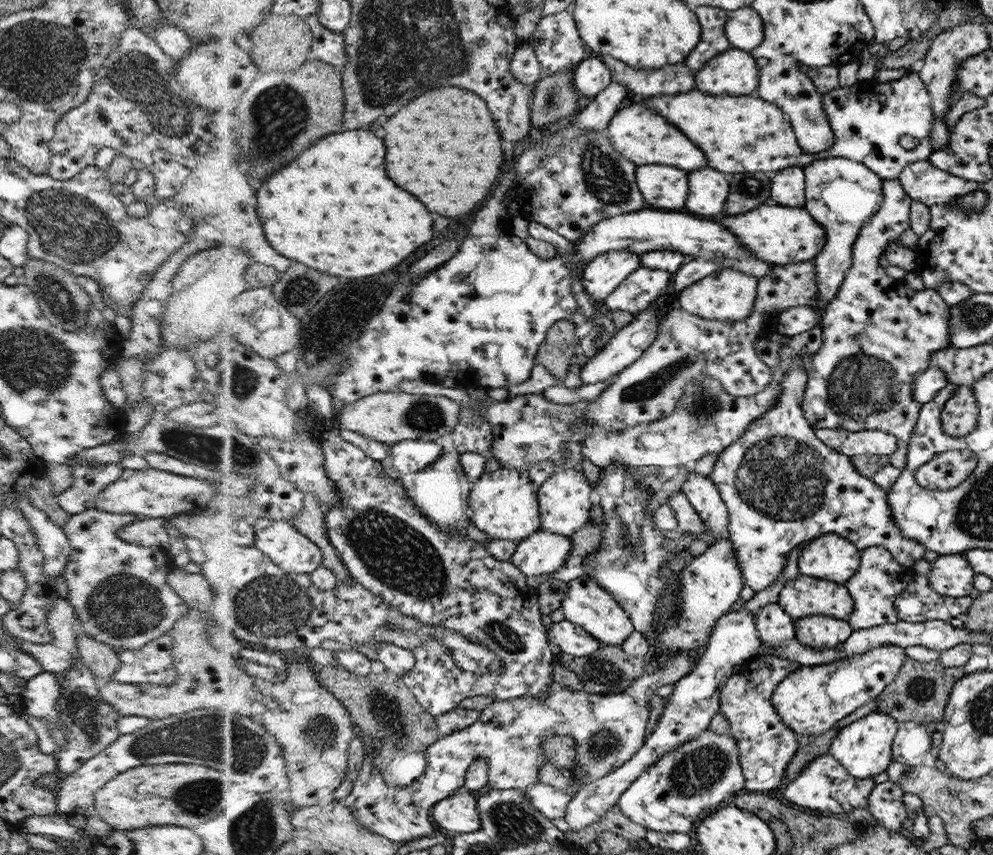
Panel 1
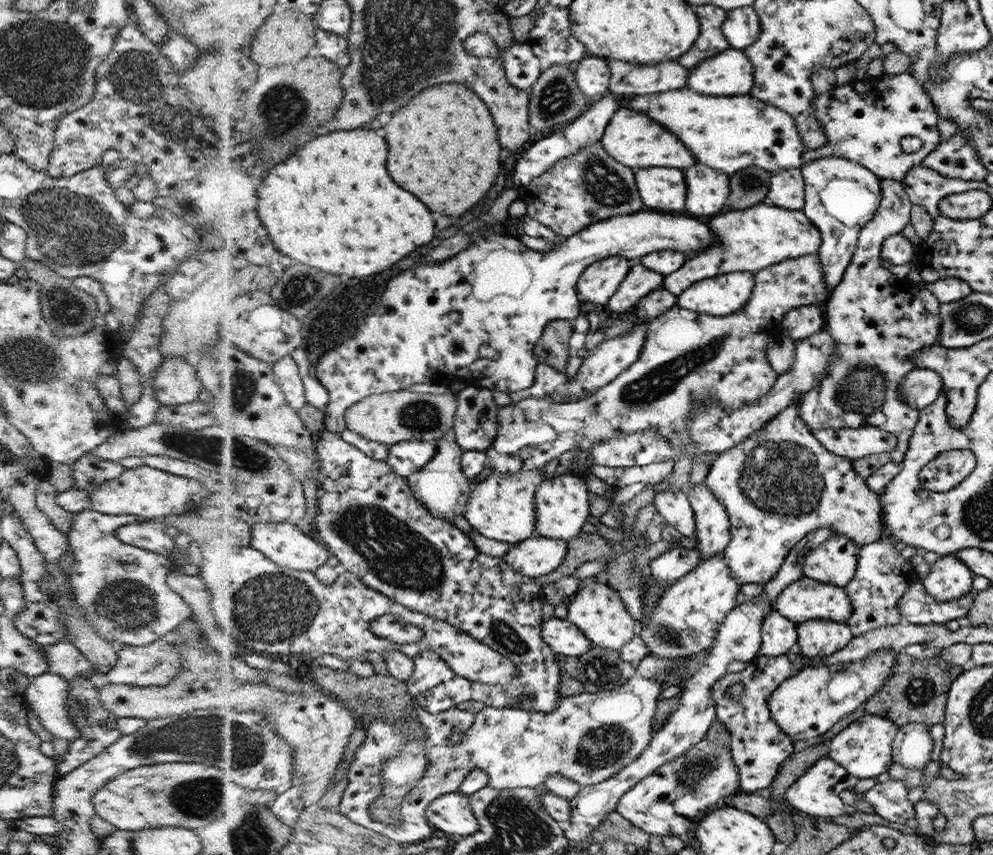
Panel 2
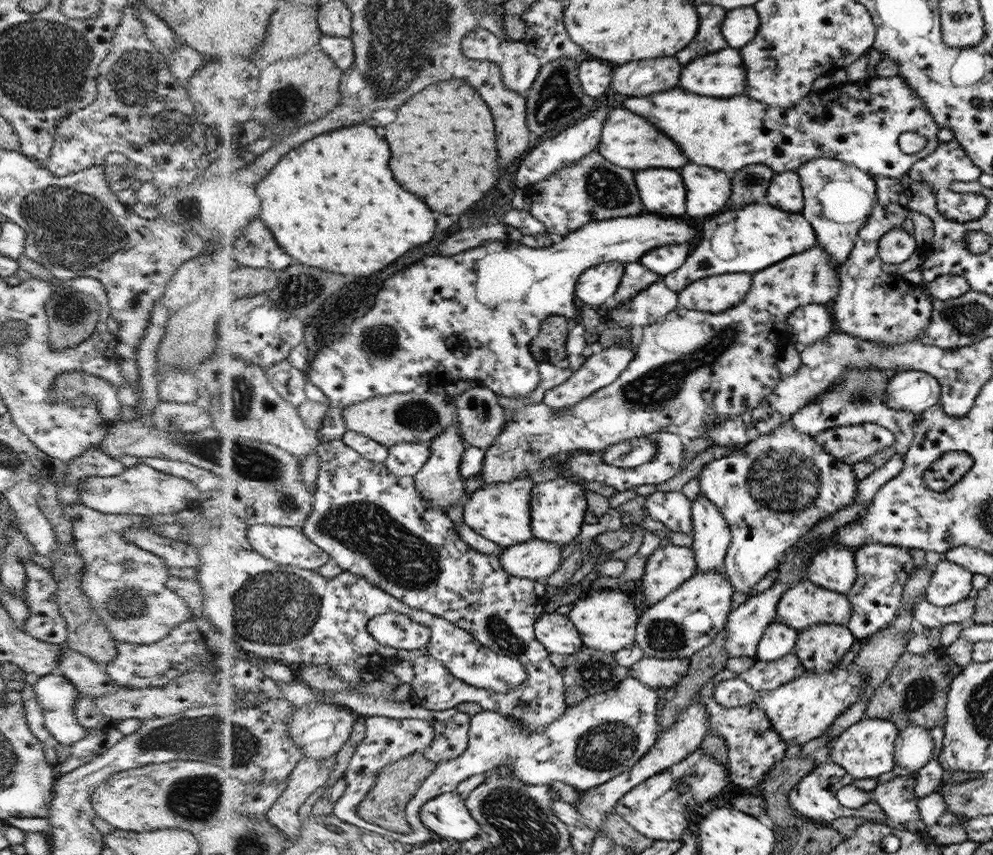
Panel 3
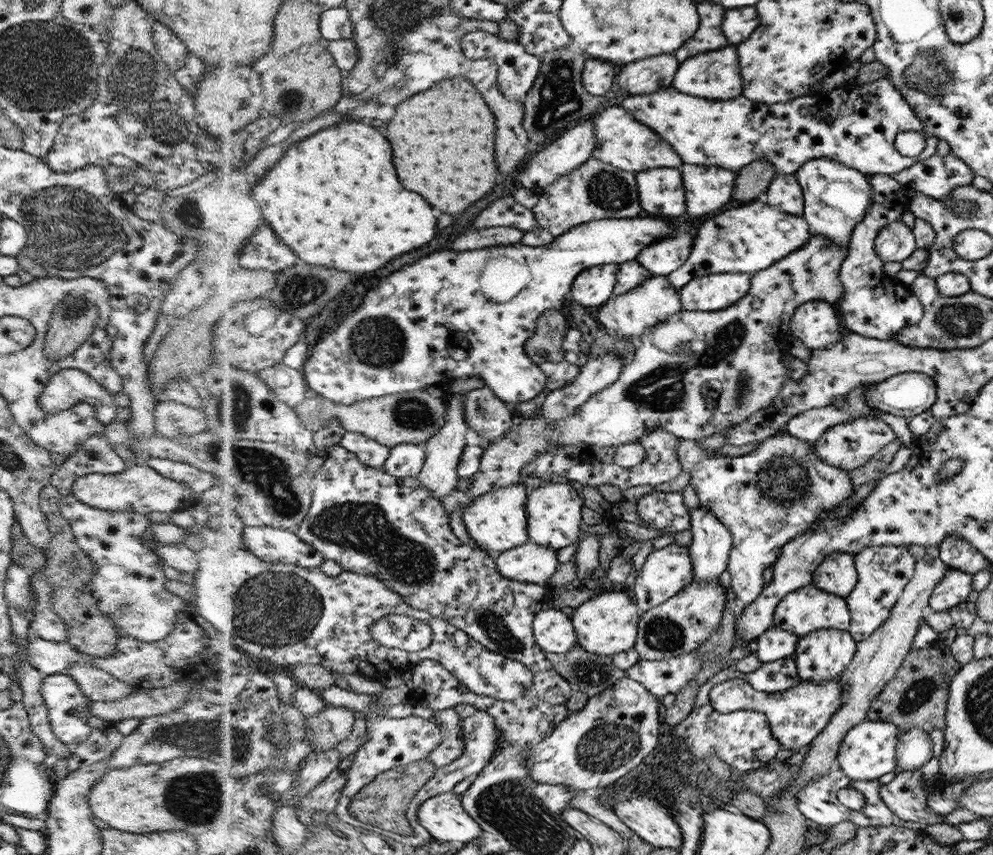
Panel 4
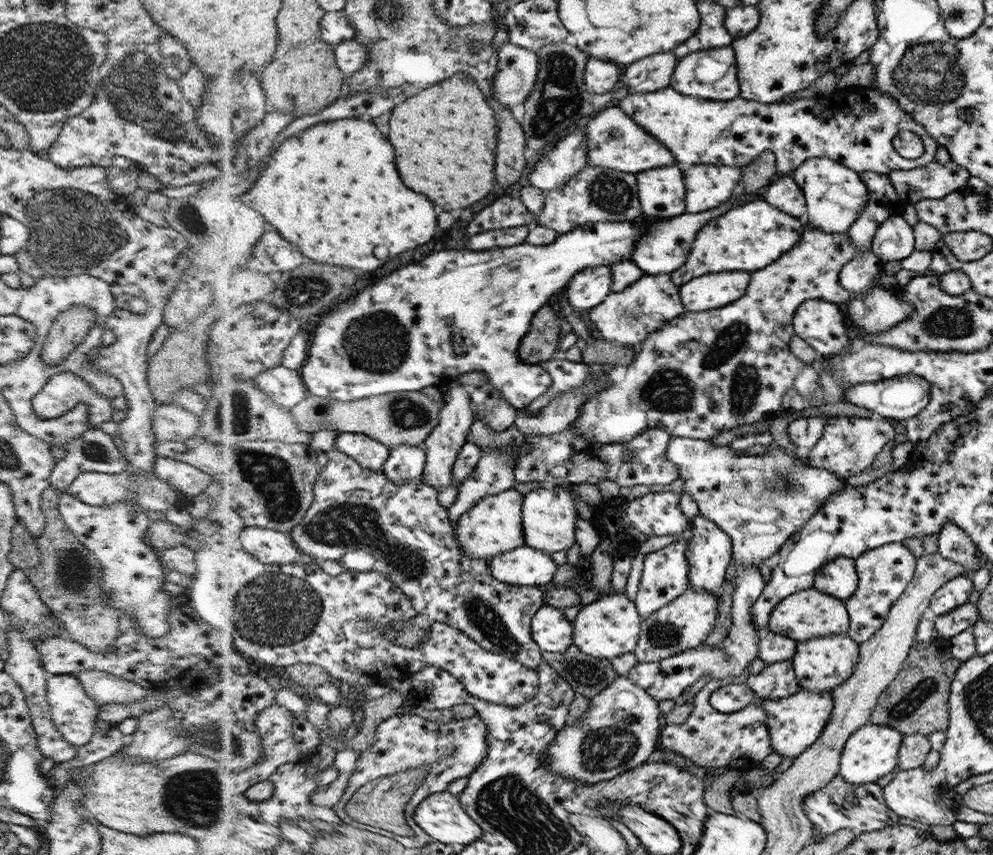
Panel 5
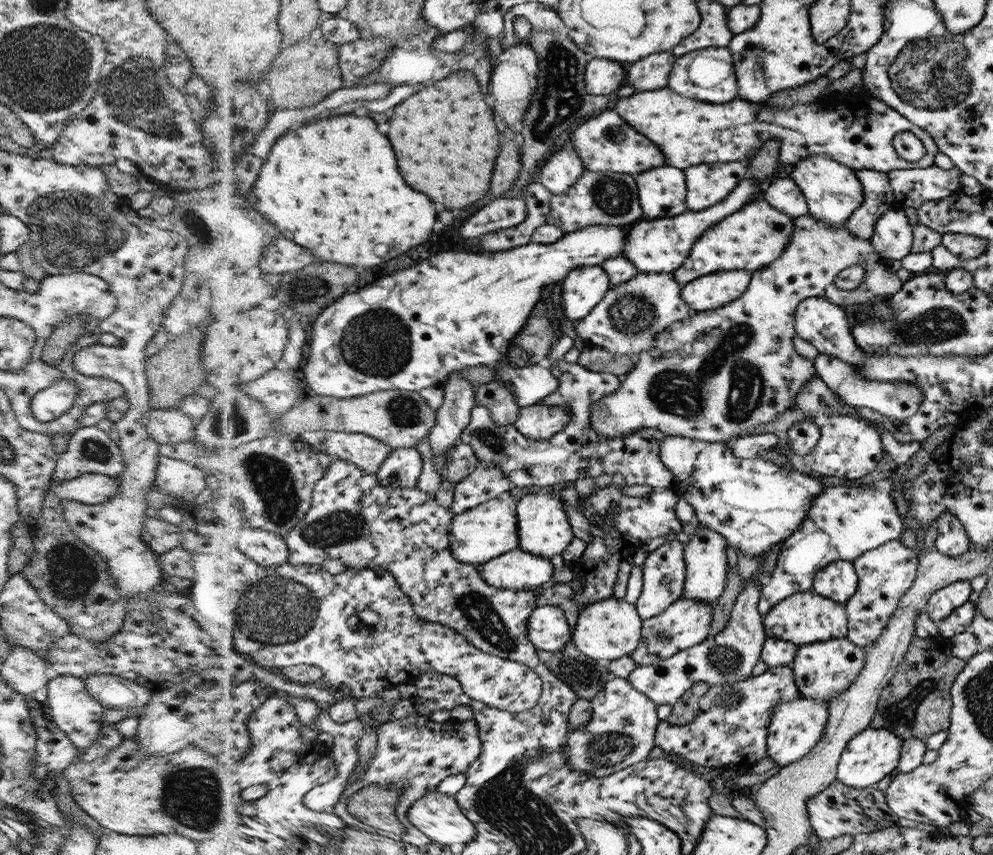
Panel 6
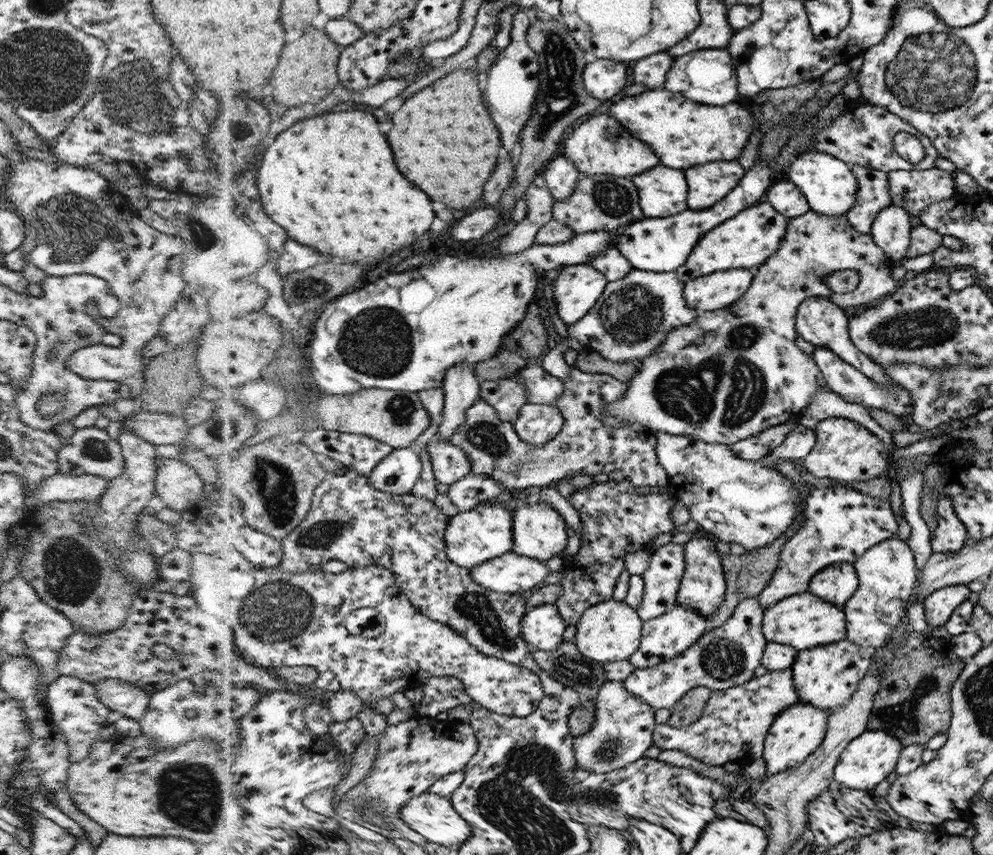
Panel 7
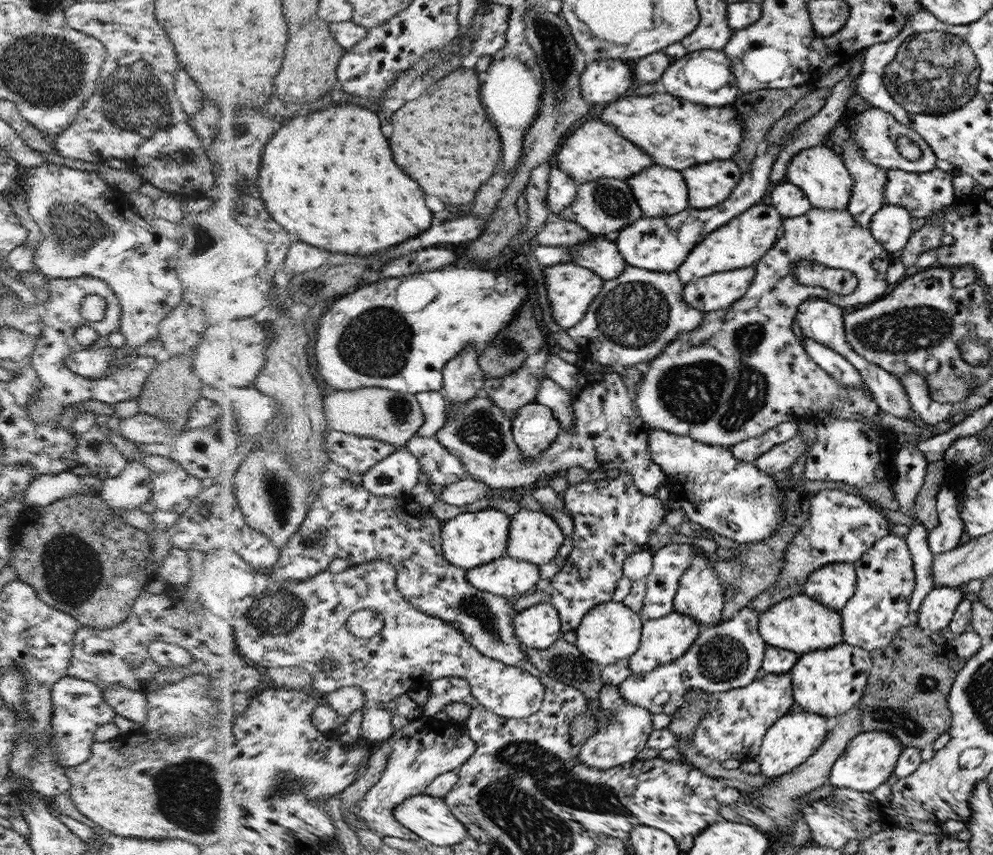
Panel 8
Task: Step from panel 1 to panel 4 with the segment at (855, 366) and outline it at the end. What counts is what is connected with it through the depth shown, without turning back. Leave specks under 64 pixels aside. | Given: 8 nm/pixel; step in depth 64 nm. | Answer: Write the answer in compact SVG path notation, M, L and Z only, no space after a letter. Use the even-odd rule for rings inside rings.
M869 174L869 181L873 185L874 204L866 213L864 220L854 229L850 241L850 254L842 261L840 279L844 297L834 308L845 332L864 335L865 338L889 340L897 338L903 329L911 325L918 325L925 317L925 306L913 294L911 286L903 284L898 279L890 280L881 268L884 263L874 250L874 242L878 232L886 224L901 220L902 214L908 208L909 194L904 192L902 185L892 175ZM862 383L858 385L857 388L850 389L850 392L846 393L845 396L838 397L838 400L830 403L829 405L824 405L822 407L816 407L813 409L808 409L800 412L796 416L792 417L787 425L785 426L787 432L790 435L797 436L805 442L810 442L815 444L819 441L830 428L837 426L838 424L842 425L848 422L853 422L856 418L874 418L879 420L880 423L887 425L896 436L897 442L900 446L906 446L906 448L912 448L914 445L913 432L909 428L909 419L902 415L893 415L884 413L874 407L870 406L869 402L866 401L866 390L869 390L874 386L874 383Z

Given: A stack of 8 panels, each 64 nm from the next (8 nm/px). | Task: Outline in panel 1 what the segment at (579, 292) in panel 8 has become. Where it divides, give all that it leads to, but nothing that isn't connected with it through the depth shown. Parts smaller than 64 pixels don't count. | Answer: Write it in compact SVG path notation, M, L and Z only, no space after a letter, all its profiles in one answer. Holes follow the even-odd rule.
M612 249L586 265L585 287L597 302L605 302L622 281L640 266L642 266L640 255L629 250Z

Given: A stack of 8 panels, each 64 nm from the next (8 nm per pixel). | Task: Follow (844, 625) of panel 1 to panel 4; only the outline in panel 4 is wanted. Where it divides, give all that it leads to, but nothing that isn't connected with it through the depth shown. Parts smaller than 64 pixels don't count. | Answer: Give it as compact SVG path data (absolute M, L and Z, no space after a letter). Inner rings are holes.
M818 629L800 637L797 642L793 659L798 665L798 675L802 681L830 681L834 677L842 678L846 668L849 668L857 654L857 641L849 631L838 629Z

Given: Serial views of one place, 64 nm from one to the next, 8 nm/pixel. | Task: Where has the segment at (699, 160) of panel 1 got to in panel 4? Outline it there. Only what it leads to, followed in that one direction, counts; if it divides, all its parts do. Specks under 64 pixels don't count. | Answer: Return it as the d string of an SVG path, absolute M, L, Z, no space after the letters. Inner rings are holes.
M610 104L606 110L601 110L594 116L593 122L596 146L592 150L592 157L602 162L635 173L650 168L674 168L682 164L682 158L674 152L674 148L666 140L662 140L646 124L640 124L639 119L632 118L620 104Z

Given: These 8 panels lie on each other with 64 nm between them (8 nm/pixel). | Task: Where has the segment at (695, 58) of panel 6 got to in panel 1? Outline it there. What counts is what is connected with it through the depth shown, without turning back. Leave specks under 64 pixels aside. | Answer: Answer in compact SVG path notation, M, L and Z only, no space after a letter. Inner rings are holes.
M732 48L722 54L722 58L714 58L696 74L696 88L706 94L724 94L730 96L755 95L760 88L760 67L757 59L749 51Z

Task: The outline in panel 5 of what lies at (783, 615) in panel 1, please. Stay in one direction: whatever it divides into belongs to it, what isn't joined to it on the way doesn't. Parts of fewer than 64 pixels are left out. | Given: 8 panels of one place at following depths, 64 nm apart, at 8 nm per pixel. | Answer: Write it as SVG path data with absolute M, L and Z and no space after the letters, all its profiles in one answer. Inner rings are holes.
M766 630L758 641L758 658L767 664L792 659L798 643L790 636Z

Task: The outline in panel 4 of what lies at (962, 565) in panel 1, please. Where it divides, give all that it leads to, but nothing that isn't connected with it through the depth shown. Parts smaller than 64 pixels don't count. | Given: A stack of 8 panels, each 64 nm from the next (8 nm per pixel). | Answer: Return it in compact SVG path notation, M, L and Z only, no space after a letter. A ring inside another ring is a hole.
M957 569L949 570L945 577L934 585L929 605L934 611L952 609L968 600L973 590L973 575Z

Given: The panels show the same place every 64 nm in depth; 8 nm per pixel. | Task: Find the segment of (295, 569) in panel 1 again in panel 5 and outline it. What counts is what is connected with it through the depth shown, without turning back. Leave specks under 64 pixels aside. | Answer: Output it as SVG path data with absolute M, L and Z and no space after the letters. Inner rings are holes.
M246 527L241 539L245 548L262 562L271 565L303 563L320 563L310 555L304 556L304 549L298 547L292 532L284 532L273 528Z

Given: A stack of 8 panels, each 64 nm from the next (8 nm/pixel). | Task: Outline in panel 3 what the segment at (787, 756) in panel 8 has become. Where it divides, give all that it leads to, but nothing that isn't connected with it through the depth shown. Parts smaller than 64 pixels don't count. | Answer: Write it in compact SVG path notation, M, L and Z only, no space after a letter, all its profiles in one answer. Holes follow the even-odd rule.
M848 664L828 669L826 673L804 671L800 677L768 692L756 693L744 679L724 680L714 688L713 694L716 703L723 707L739 707L748 703L760 707L765 720L772 723L788 746L802 746L828 732L842 712L846 712L862 696L866 684L868 675Z

